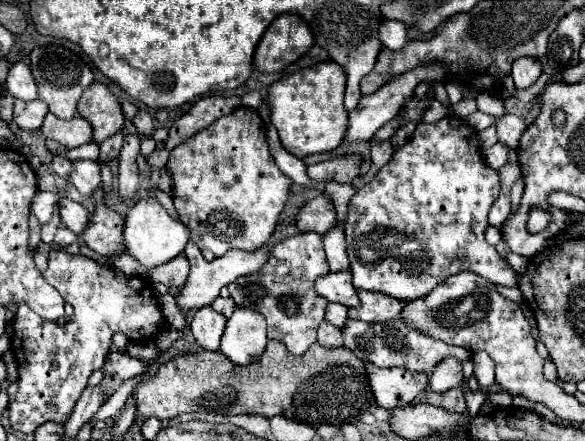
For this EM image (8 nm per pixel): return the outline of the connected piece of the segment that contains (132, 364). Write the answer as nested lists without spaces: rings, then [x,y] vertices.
[[[110,351],[104,361],[104,379],[100,383],[100,389],[104,391],[104,399],[108,399],[126,379],[144,375],[150,369],[150,363],[138,357],[132,357],[126,351]]]

